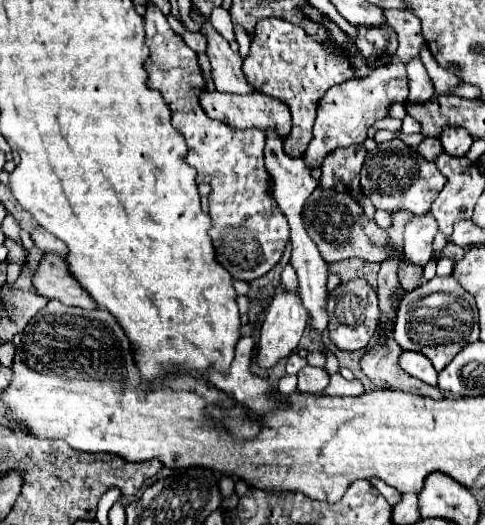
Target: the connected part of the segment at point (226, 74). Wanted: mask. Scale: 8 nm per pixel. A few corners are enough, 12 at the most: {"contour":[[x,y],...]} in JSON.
{"contour":[[204,22],[208,58],[216,90],[258,92],[242,72],[242,58]]}

